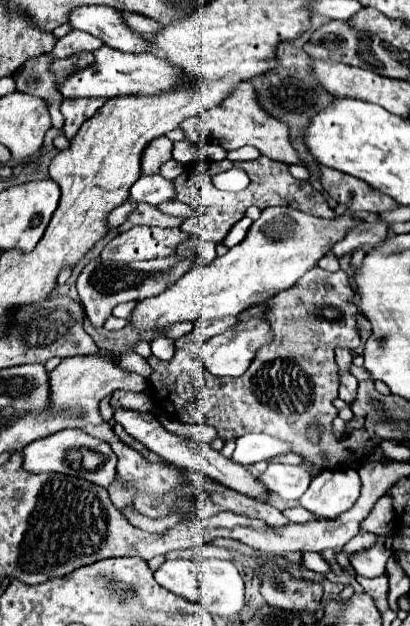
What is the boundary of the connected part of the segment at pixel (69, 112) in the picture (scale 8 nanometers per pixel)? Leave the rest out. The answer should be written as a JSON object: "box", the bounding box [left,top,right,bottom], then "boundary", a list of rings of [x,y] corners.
{"box":[60,97,104,139],"boundary":[[[92,97],[92,99],[64,99],[62,107],[60,107],[64,117],[62,129],[64,135],[68,139],[72,139],[78,133],[80,125],[86,119],[90,119],[102,105],[104,105],[104,99],[96,99],[96,97]]]}

